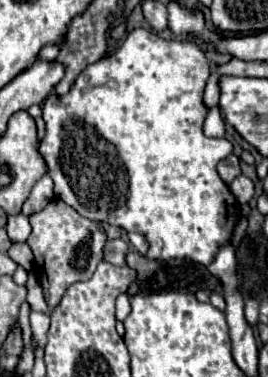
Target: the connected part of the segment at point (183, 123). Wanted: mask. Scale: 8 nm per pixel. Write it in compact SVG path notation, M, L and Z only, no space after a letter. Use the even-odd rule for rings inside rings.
M134 29L128 33L126 41L110 55L106 55L104 59L88 65L74 81L72 89L64 95L58 97L54 91L48 95L48 99L44 101L42 107L42 117L46 123L46 135L38 145L38 151L42 155L42 159L46 161L48 167L48 175L54 181L54 195L58 199L62 199L66 205L70 205L72 209L76 209L82 217L88 217L92 221L100 221L100 223L110 223L116 227L126 229L128 233L136 231L142 233L148 241L150 241L150 251L148 257L156 259L156 261L168 261L168 259L192 259L196 263L208 265L218 247L230 241L232 229L240 219L240 205L234 199L234 195L230 193L230 189L226 187L226 183L220 179L216 165L232 155L232 143L226 139L214 139L214 137L204 137L202 125L204 125L204 117L208 115L208 107L202 101L204 95L204 87L206 87L206 79L210 75L210 65L202 53L202 49L196 43L190 41L180 41L180 39L162 39L156 33L148 31L148 29Z

